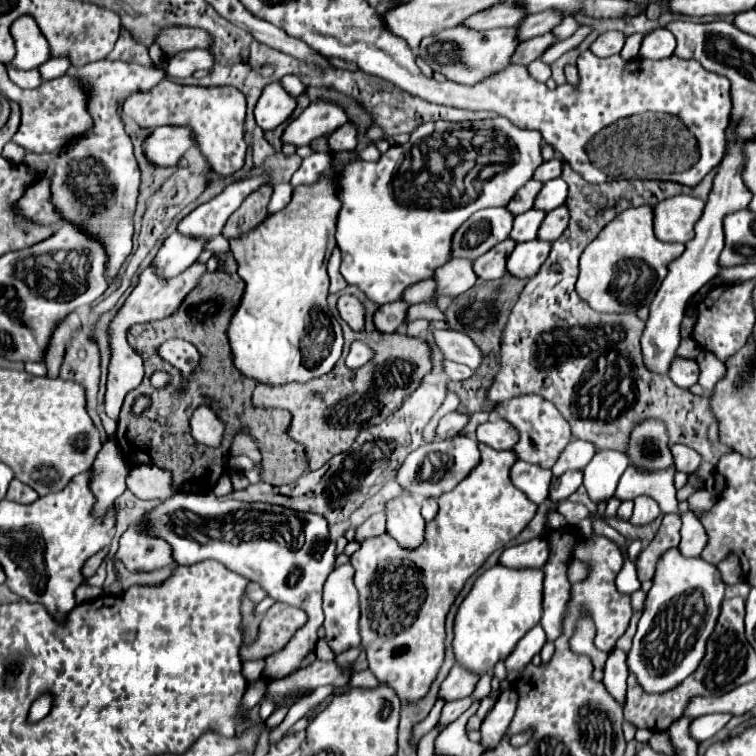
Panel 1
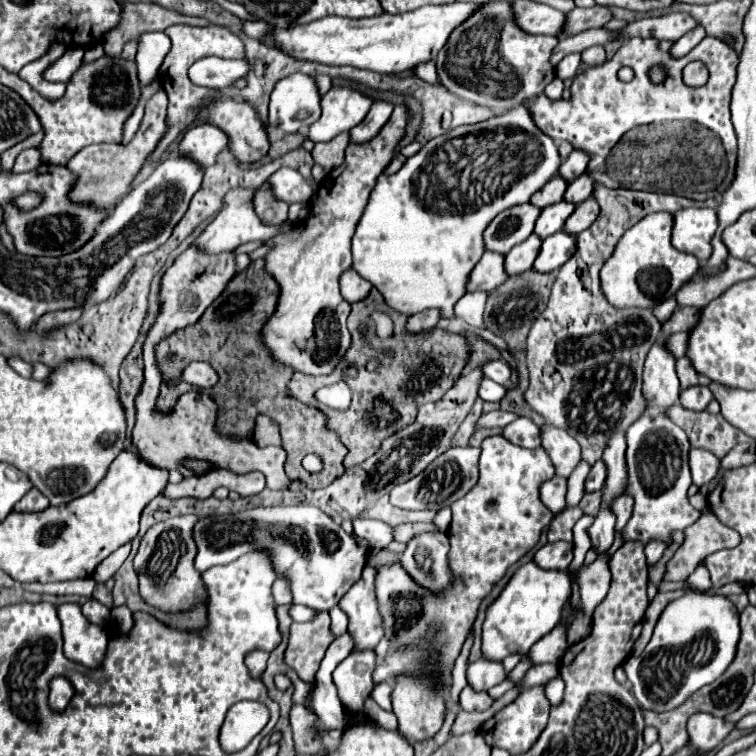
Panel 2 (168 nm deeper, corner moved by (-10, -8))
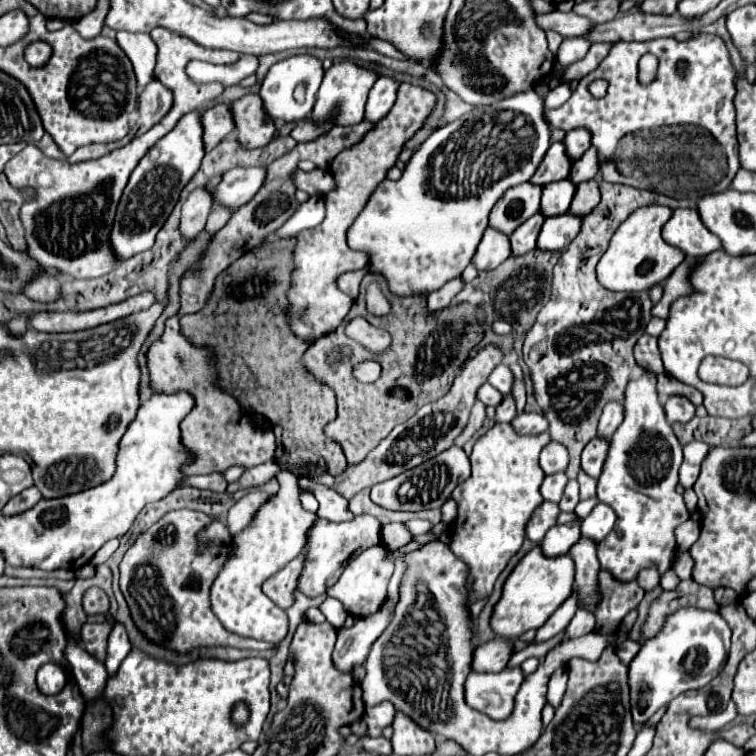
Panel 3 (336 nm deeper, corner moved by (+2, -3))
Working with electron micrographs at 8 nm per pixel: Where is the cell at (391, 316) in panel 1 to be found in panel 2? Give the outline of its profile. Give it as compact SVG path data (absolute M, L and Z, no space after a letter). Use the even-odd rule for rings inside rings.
M424 310L424 312L418 312L418 314L414 314L412 318L408 318L406 332L424 332L424 330L430 330L430 328L436 326L438 320L440 320L438 310Z

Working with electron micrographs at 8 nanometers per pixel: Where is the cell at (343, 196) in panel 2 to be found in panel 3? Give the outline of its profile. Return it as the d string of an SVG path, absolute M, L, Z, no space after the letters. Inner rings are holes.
M402 83L398 89L398 99L392 111L378 121L378 125L364 137L362 143L352 149L344 149L330 165L330 173L336 179L336 191L328 193L326 199L326 219L322 225L298 233L298 245L294 251L294 273L292 287L288 291L290 315L288 323L298 337L314 343L318 337L334 331L346 313L352 307L352 299L336 287L336 279L352 269L362 269L368 265L368 255L364 251L354 251L346 243L346 231L360 215L368 203L372 191L380 181L386 179L386 173L396 165L400 151L406 141L424 125L428 115L436 105L436 95L428 89L422 89L412 83Z

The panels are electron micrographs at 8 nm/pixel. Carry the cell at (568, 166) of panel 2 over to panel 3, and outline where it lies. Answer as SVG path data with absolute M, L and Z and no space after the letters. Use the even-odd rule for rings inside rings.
M578 127L576 131L568 131L566 139L564 139L564 145L566 145L566 151L572 159L580 159L584 155L584 151L592 145L590 143L590 135L588 131L584 131L584 127Z

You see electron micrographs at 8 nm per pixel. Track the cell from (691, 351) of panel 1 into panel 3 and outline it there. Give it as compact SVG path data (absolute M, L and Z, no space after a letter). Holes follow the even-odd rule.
M660 373L658 375L658 393L660 395L682 395L682 397L686 397L686 399L690 399L696 407L702 403L702 395L700 395L700 391L696 391L694 387L690 387L690 385L684 385L684 383L680 383L680 381L676 381L674 377L670 377L668 373Z

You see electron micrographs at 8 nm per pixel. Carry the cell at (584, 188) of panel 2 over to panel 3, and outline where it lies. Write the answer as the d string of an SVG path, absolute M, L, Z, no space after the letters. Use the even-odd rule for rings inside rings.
M590 147L578 161L574 161L572 171L570 171L570 181L574 183L582 183L582 181L590 181L596 177L600 165L598 165L598 155L596 155L596 147Z

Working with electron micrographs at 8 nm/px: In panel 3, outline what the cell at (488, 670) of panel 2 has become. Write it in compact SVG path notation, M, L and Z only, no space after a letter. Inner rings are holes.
M494 637L486 643L480 643L474 651L474 661L472 661L472 669L480 671L480 673L498 673L502 669L506 669L508 659L512 657L514 647L512 647L512 639L500 639Z

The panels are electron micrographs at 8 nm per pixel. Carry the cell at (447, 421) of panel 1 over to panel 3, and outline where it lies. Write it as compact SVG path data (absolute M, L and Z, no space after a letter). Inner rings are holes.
M508 395L502 405L496 409L496 421L500 423L510 423L516 417L516 401L512 395Z

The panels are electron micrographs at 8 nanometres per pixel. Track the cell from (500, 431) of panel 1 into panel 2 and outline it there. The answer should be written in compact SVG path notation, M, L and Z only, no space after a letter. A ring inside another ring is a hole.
M518 418L502 430L502 436L522 448L538 448L540 446L540 428L530 418Z

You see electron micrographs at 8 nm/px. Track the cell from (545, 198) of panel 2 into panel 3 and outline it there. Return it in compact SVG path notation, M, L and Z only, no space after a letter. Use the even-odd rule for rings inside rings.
M562 141L552 143L548 149L548 155L544 155L544 163L540 163L536 175L532 175L532 183L546 185L552 181L560 181L568 177L568 171L572 167L572 159L566 155L566 147Z

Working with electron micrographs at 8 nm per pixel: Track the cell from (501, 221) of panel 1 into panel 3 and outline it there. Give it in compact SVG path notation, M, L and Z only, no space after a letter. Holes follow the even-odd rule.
M520 183L508 189L490 213L490 225L510 235L518 225L540 211L542 187L534 183Z

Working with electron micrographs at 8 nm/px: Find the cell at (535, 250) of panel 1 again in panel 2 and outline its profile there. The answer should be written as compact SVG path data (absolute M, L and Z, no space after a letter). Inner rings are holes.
M556 232L556 236L548 236L542 242L538 258L532 264L532 270L536 272L558 270L566 260L572 258L574 250L576 250L576 236L570 236L566 232Z

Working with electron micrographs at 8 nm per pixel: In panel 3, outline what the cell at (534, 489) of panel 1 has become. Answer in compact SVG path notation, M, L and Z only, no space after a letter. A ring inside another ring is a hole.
M564 473L548 475L548 477L544 479L542 487L540 487L542 497L544 497L546 501L554 501L554 503L558 503L558 501L562 499L562 495L564 495L564 487L566 487L566 483L568 483L568 477L566 477Z

